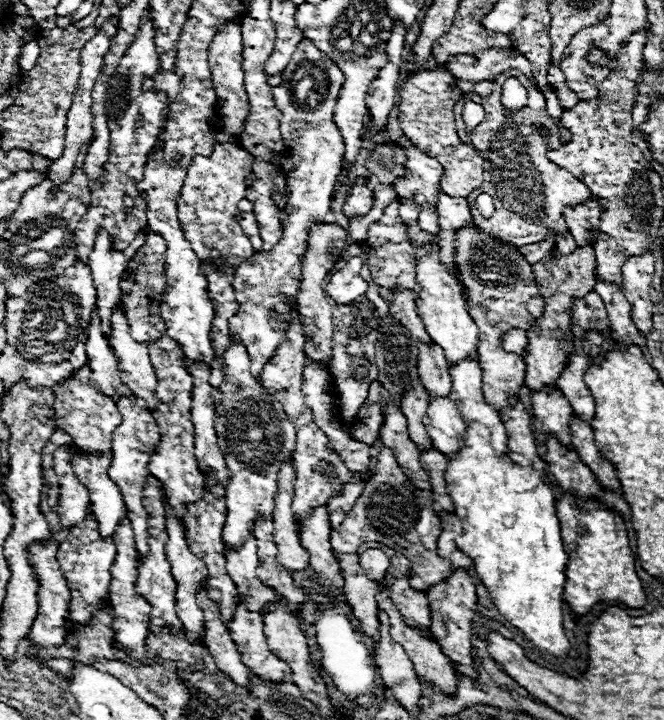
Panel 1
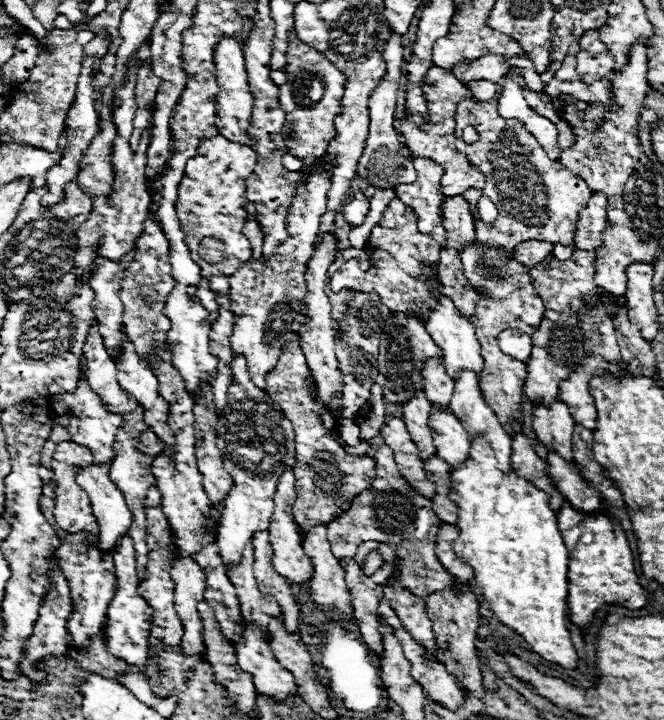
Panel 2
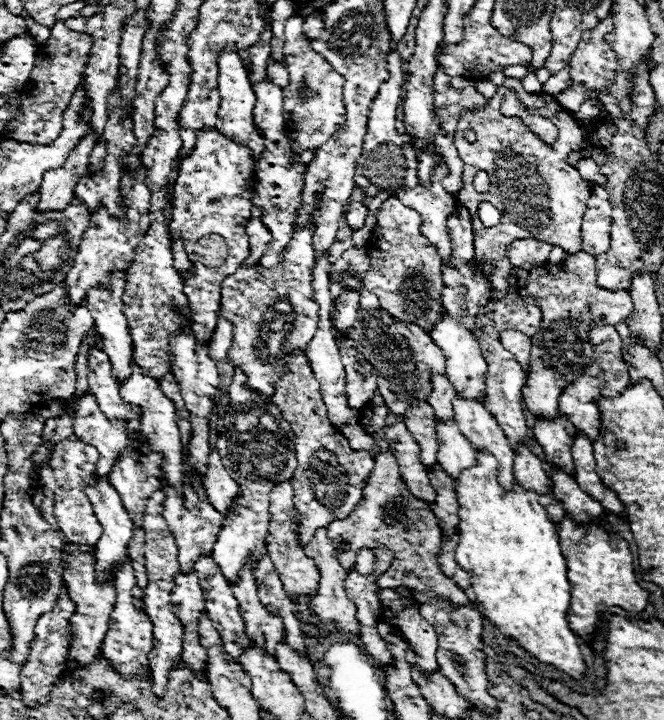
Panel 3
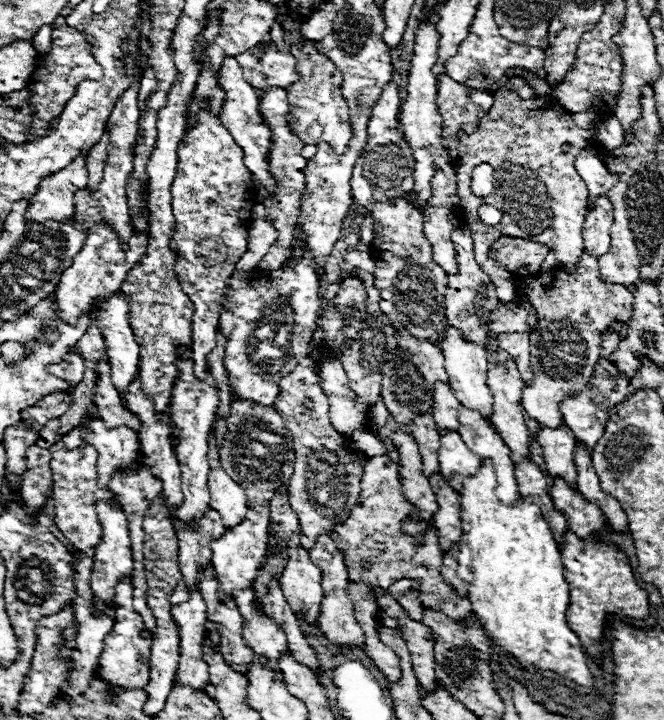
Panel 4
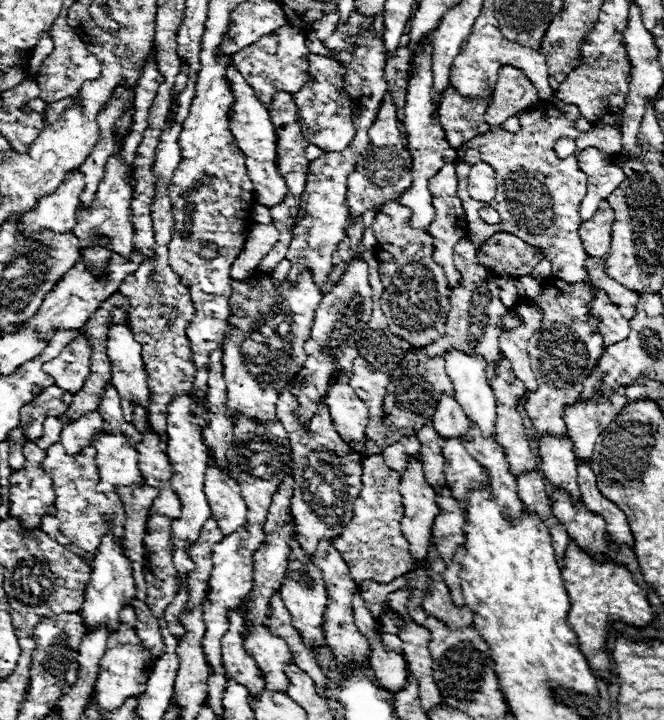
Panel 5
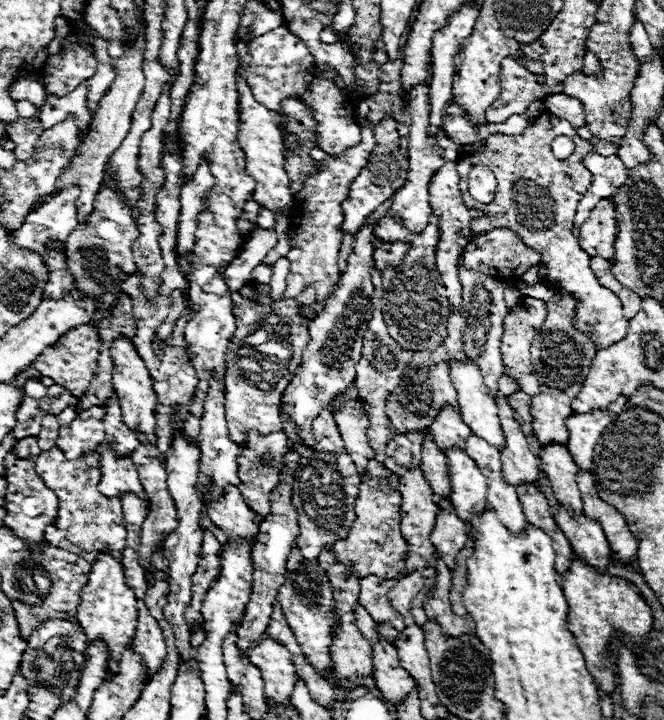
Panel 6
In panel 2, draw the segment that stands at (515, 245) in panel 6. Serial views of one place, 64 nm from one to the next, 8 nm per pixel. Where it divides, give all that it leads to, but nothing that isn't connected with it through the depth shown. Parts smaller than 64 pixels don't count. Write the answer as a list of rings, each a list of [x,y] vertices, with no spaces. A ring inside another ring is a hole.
[[[530,240],[524,244],[518,244],[514,248],[514,258],[522,264],[526,264],[528,268],[536,266],[538,262],[542,262],[544,258],[548,258],[552,252],[552,244],[548,242],[538,242],[538,240]]]

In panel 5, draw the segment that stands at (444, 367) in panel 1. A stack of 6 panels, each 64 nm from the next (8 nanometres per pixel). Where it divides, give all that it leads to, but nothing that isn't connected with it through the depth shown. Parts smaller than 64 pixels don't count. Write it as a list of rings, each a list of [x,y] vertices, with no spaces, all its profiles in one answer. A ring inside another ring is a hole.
[[[448,394],[440,396],[436,412],[432,416],[432,424],[442,438],[460,438],[468,430],[468,418],[464,416],[462,406],[456,402],[454,396]]]

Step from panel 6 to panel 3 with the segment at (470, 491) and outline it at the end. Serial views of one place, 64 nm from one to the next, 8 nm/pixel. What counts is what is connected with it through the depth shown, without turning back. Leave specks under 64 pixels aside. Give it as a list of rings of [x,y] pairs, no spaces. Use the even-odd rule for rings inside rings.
[[[436,420],[438,456],[436,460],[446,474],[458,478],[458,474],[476,464],[476,450],[468,438],[460,432],[456,420]]]

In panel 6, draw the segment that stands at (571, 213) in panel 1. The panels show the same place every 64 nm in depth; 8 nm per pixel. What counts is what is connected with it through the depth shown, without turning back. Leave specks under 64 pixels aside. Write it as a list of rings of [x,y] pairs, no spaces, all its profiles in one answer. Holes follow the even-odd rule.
[[[606,198],[596,204],[590,218],[580,226],[580,246],[590,256],[602,256],[606,260],[612,260],[614,240],[616,240],[616,210],[612,202]]]

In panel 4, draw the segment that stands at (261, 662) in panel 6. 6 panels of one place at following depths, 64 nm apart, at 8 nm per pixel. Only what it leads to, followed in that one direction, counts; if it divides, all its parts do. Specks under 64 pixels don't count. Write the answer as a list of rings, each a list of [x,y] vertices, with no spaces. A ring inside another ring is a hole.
[[[250,584],[244,588],[244,592],[236,592],[234,596],[240,614],[244,616],[244,640],[254,650],[256,656],[260,656],[264,662],[270,664],[270,668],[276,672],[276,678],[282,678],[282,672],[278,668],[280,652],[288,650],[286,646],[286,634],[284,630],[274,624],[262,610],[256,610],[254,606],[254,586]]]

